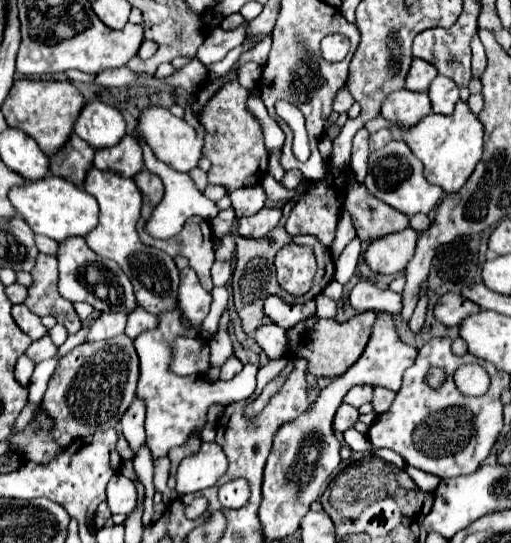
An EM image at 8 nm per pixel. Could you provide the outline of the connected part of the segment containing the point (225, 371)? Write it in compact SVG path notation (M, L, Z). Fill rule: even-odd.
M229 356L227 362L221 366L221 380L231 380L235 374L239 374L243 368L241 360L235 356Z

